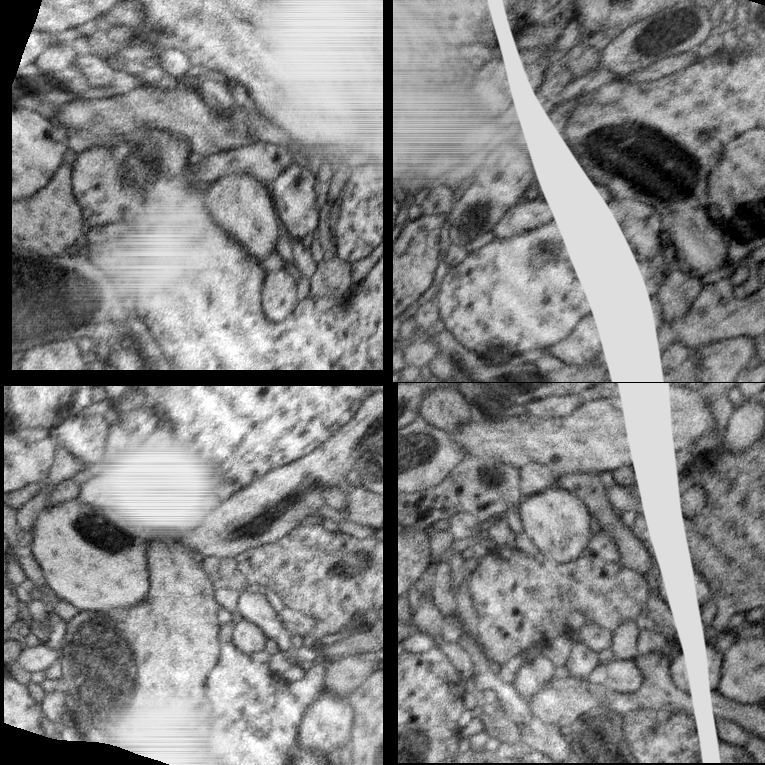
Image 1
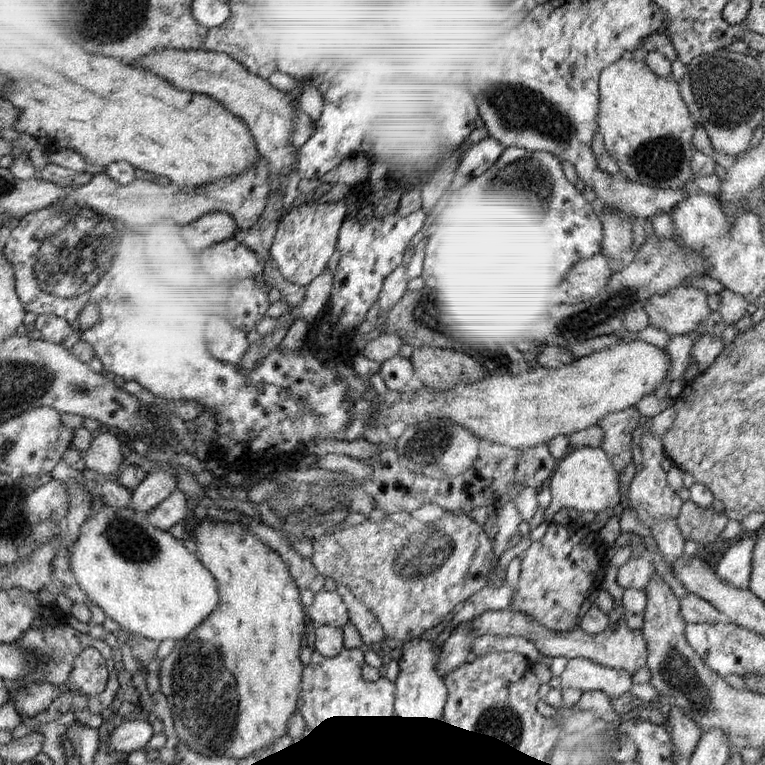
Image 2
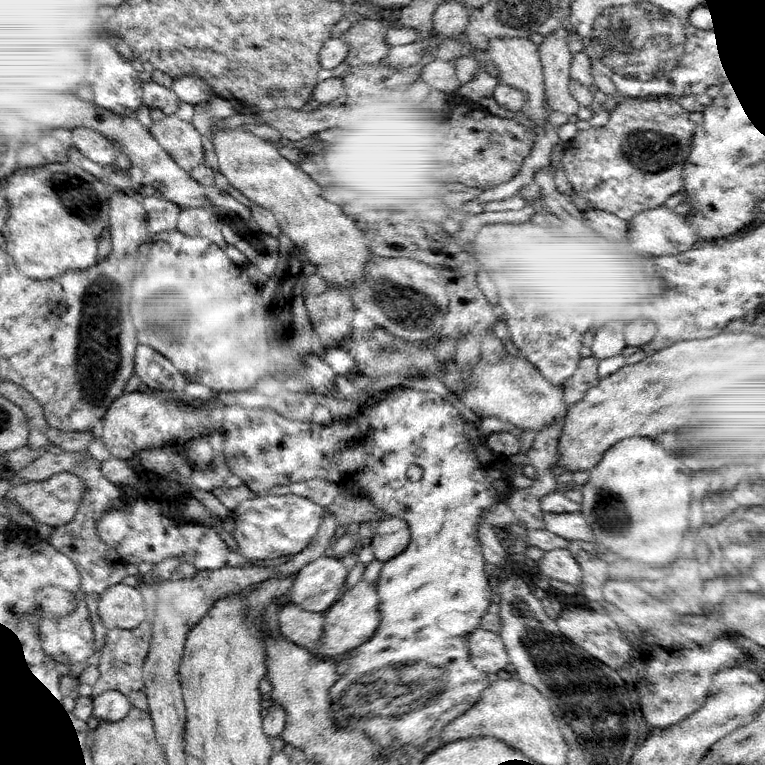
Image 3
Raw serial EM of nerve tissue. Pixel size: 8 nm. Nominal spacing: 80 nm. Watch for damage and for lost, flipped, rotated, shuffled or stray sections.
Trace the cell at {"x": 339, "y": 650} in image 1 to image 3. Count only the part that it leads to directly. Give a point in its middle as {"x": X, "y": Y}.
{"x": 558, "y": 202}

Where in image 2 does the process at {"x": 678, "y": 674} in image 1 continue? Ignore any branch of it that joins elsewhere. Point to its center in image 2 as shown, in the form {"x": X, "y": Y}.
{"x": 735, "y": 568}

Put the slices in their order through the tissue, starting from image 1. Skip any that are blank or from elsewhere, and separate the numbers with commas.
1, 3, 2

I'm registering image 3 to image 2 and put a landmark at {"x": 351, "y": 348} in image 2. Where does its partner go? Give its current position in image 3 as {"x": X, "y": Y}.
{"x": 352, "y": 429}

